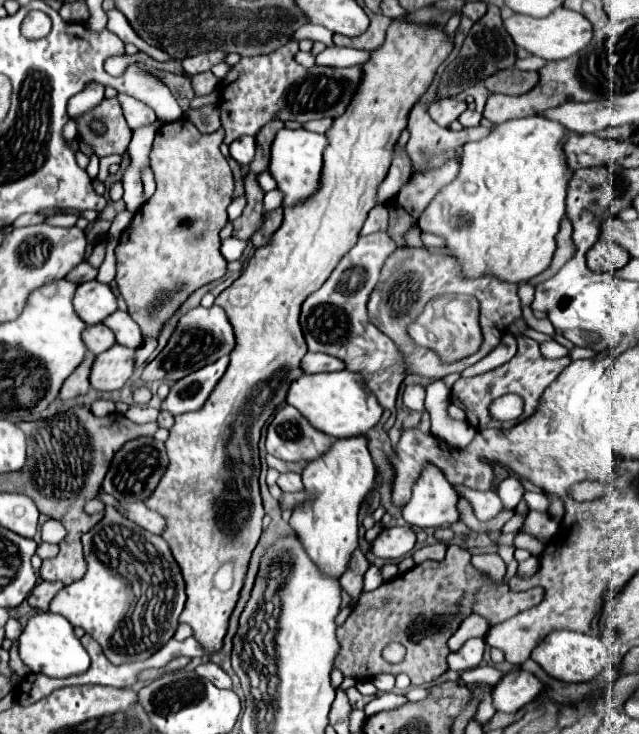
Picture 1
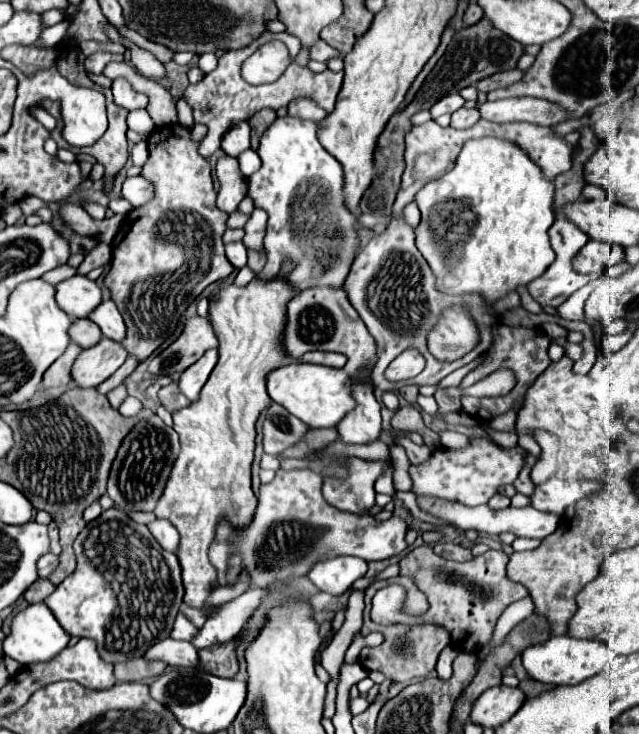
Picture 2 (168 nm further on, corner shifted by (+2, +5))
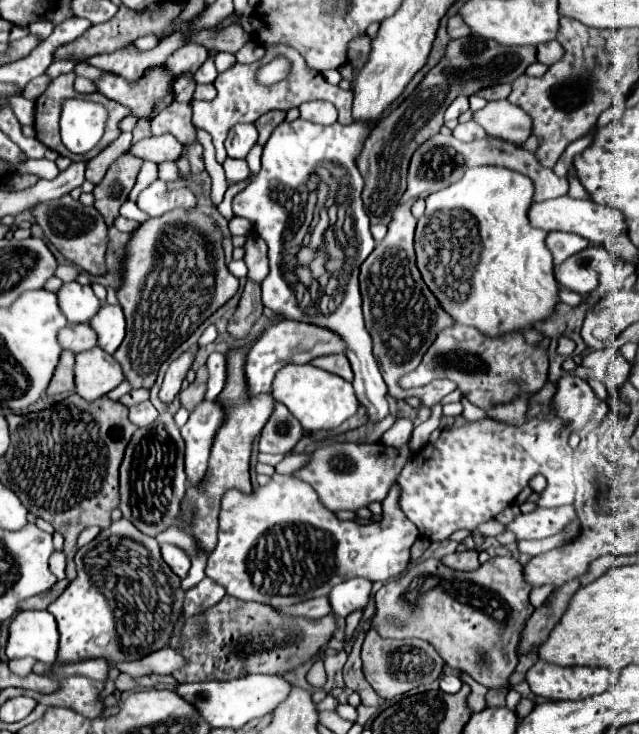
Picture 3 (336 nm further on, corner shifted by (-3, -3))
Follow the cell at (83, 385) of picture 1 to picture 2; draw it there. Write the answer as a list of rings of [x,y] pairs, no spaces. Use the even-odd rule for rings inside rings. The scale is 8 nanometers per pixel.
[[[71,343],[63,357],[59,357],[45,373],[43,377],[43,387],[59,387],[59,385],[69,385],[71,383],[71,365],[75,361],[75,357],[81,353],[81,347]]]

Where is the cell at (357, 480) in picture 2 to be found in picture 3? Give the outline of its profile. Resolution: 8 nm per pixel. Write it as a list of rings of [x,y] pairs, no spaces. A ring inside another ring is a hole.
[[[332,443],[316,449],[312,453],[312,461],[294,475],[314,487],[326,509],[356,511],[360,507],[368,507],[372,501],[382,501],[388,495],[388,489],[392,487],[392,483],[396,483],[402,467],[406,465],[408,455],[408,447],[388,449],[384,445],[376,447],[358,443]]]

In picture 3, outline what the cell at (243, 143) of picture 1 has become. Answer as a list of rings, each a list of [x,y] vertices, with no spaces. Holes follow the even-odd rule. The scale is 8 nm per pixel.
[[[236,125],[230,133],[230,137],[226,139],[226,151],[228,157],[232,159],[244,159],[248,155],[248,151],[256,145],[258,133],[254,125]]]

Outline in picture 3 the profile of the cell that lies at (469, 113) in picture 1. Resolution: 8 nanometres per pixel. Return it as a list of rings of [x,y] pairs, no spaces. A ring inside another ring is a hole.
[[[468,121],[468,123],[460,123],[456,125],[456,129],[452,131],[456,139],[460,141],[474,141],[474,139],[480,139],[486,135],[486,131],[476,123],[476,121]]]

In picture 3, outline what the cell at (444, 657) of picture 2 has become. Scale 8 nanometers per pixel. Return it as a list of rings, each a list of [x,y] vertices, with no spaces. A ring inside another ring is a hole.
[[[444,675],[442,679],[440,679],[440,689],[444,691],[444,693],[456,693],[456,691],[460,691],[460,687],[462,687],[462,681],[456,677],[456,675]]]

